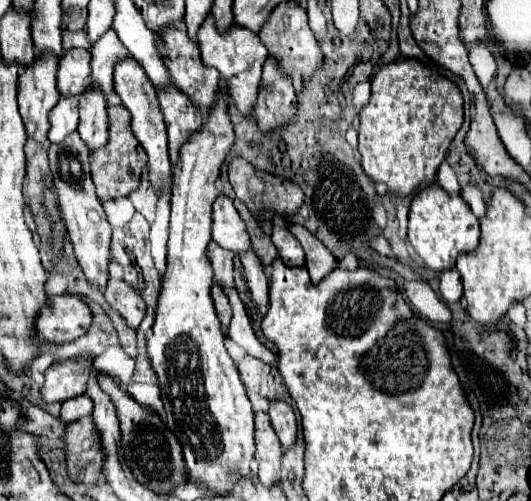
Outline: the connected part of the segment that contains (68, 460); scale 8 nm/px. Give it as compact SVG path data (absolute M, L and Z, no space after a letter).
M91 417L69 423L63 435L65 443L65 467L67 475L75 483L95 485L101 475L101 449L97 439L97 429Z

